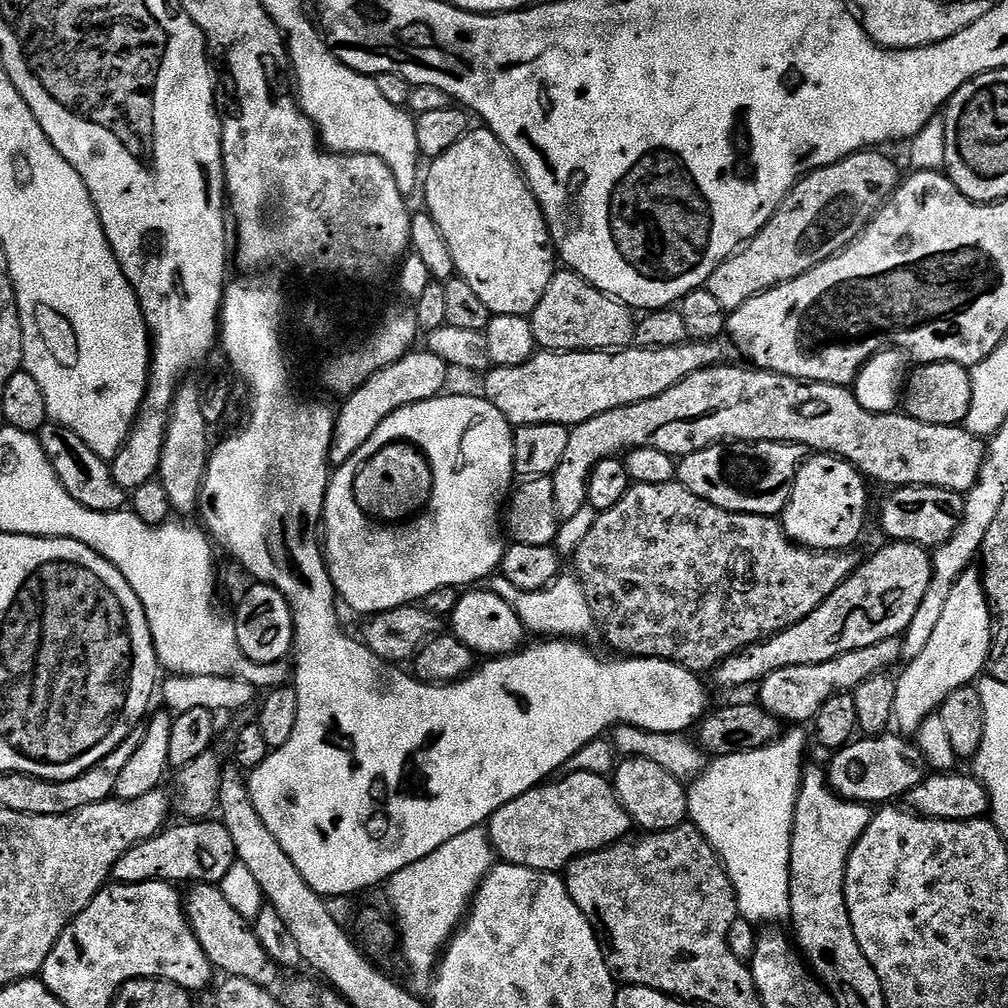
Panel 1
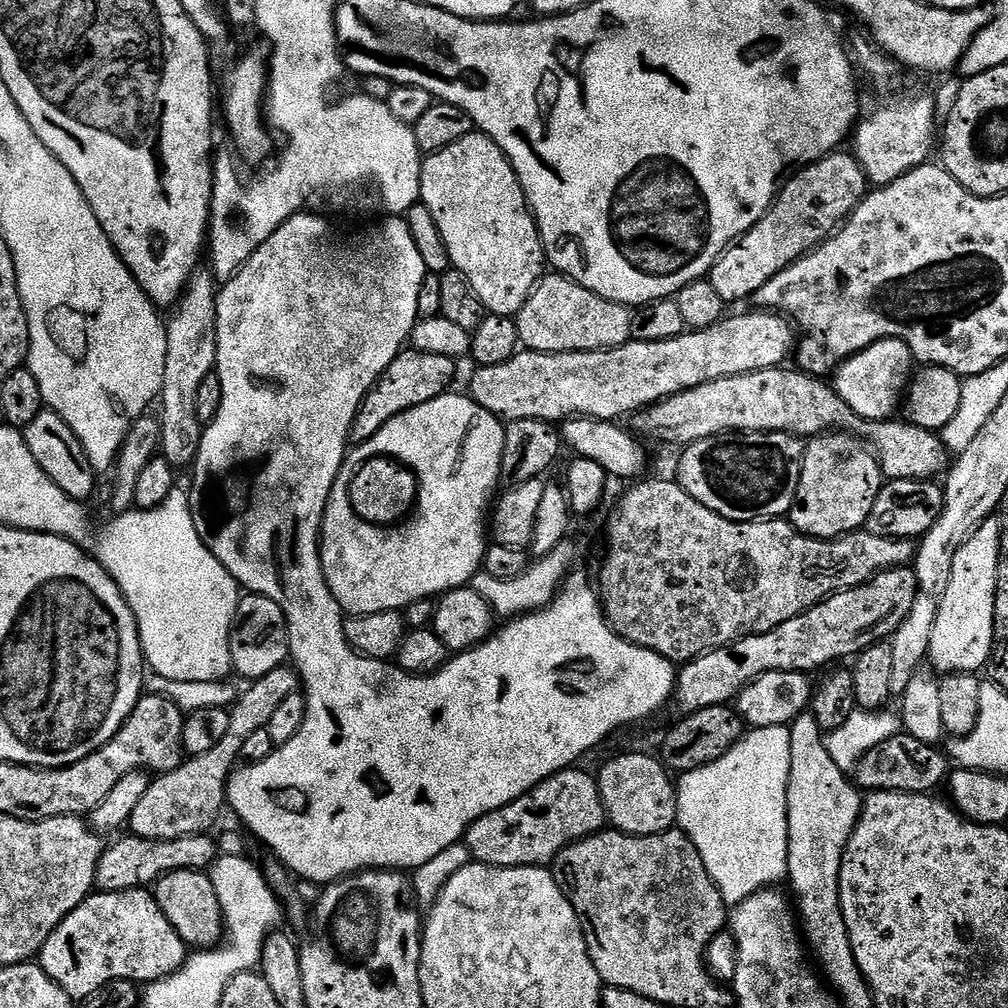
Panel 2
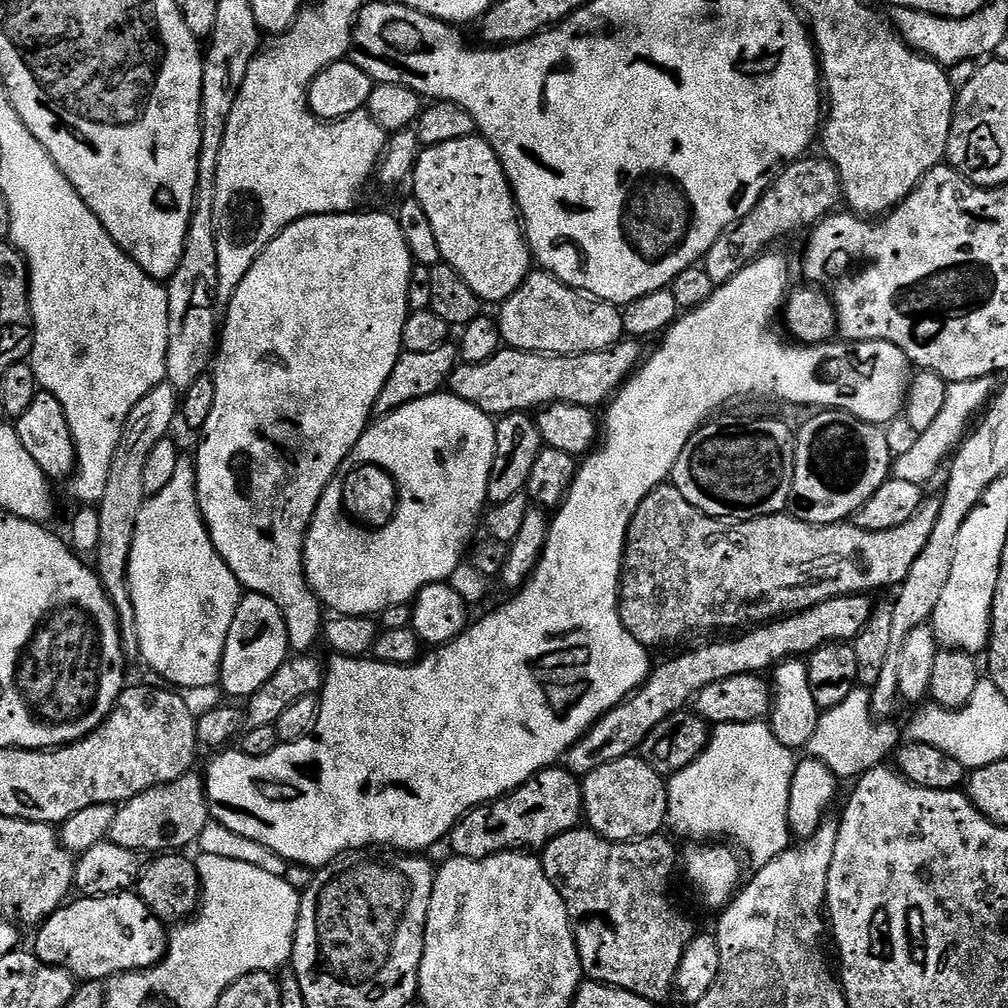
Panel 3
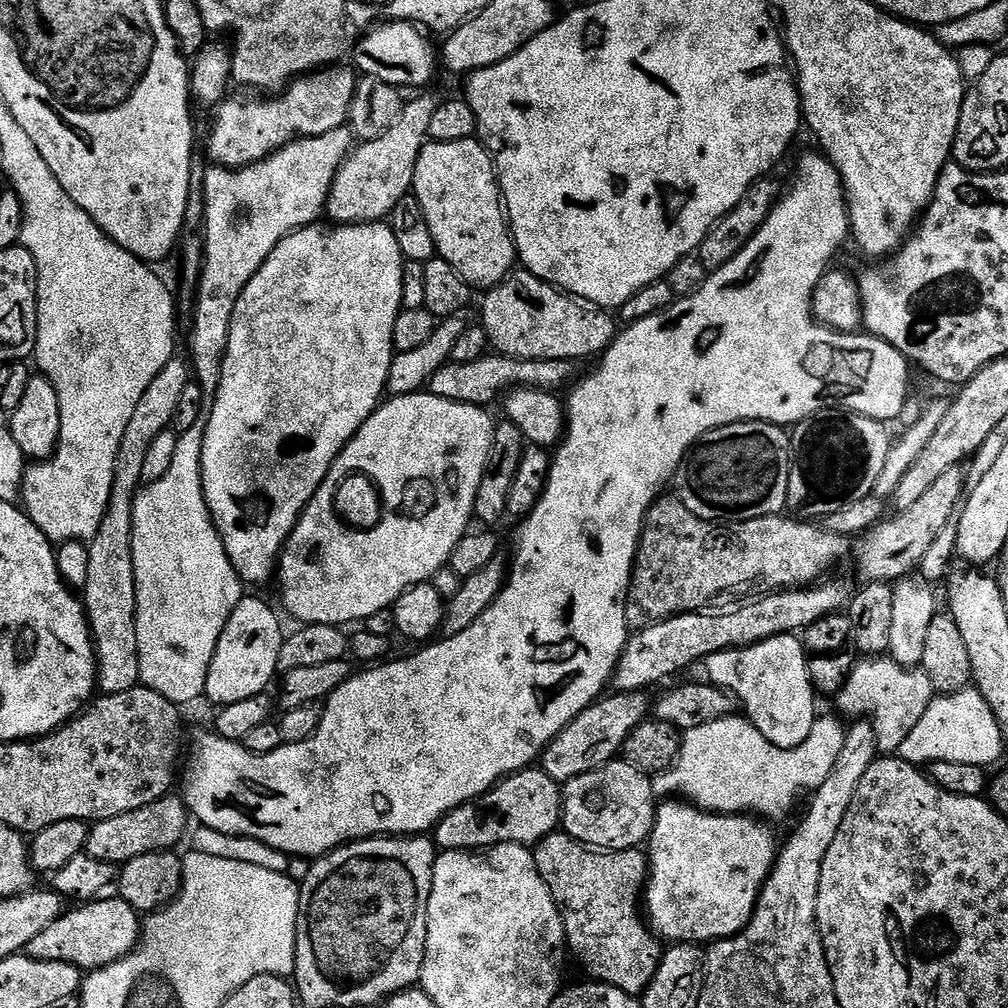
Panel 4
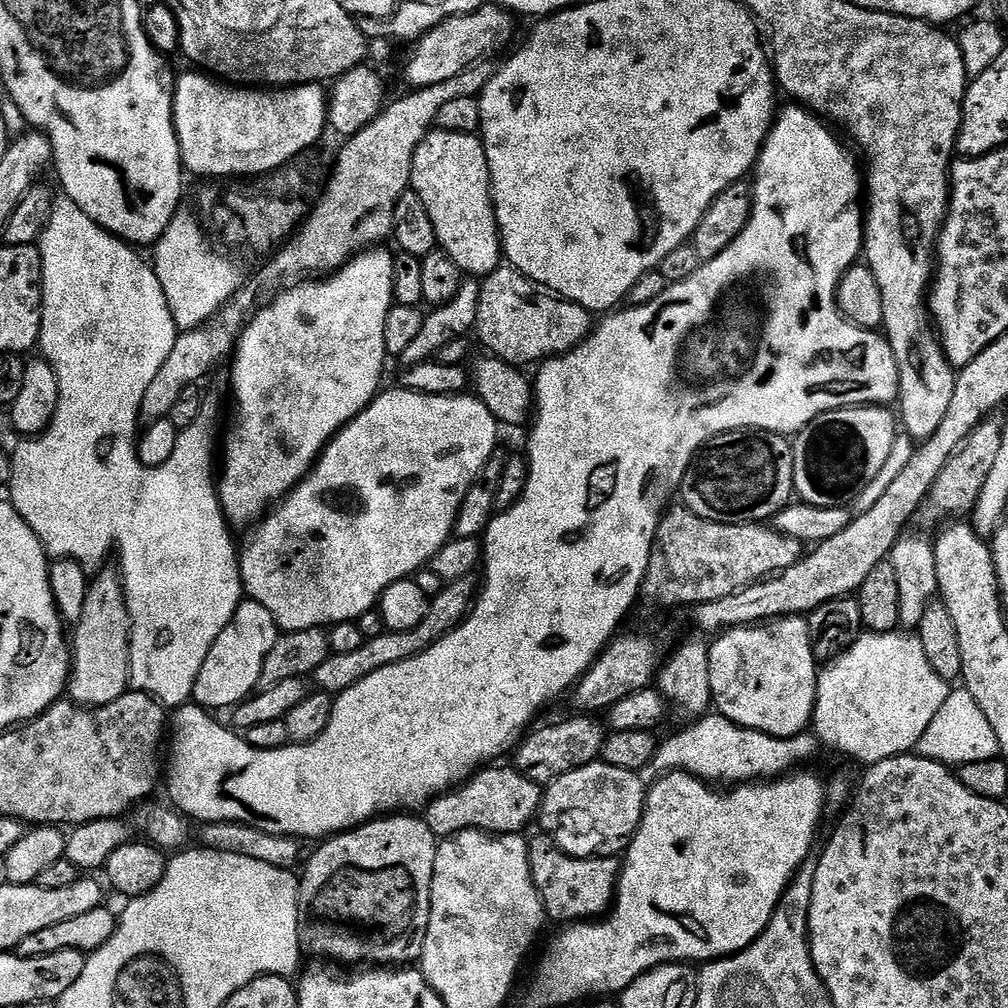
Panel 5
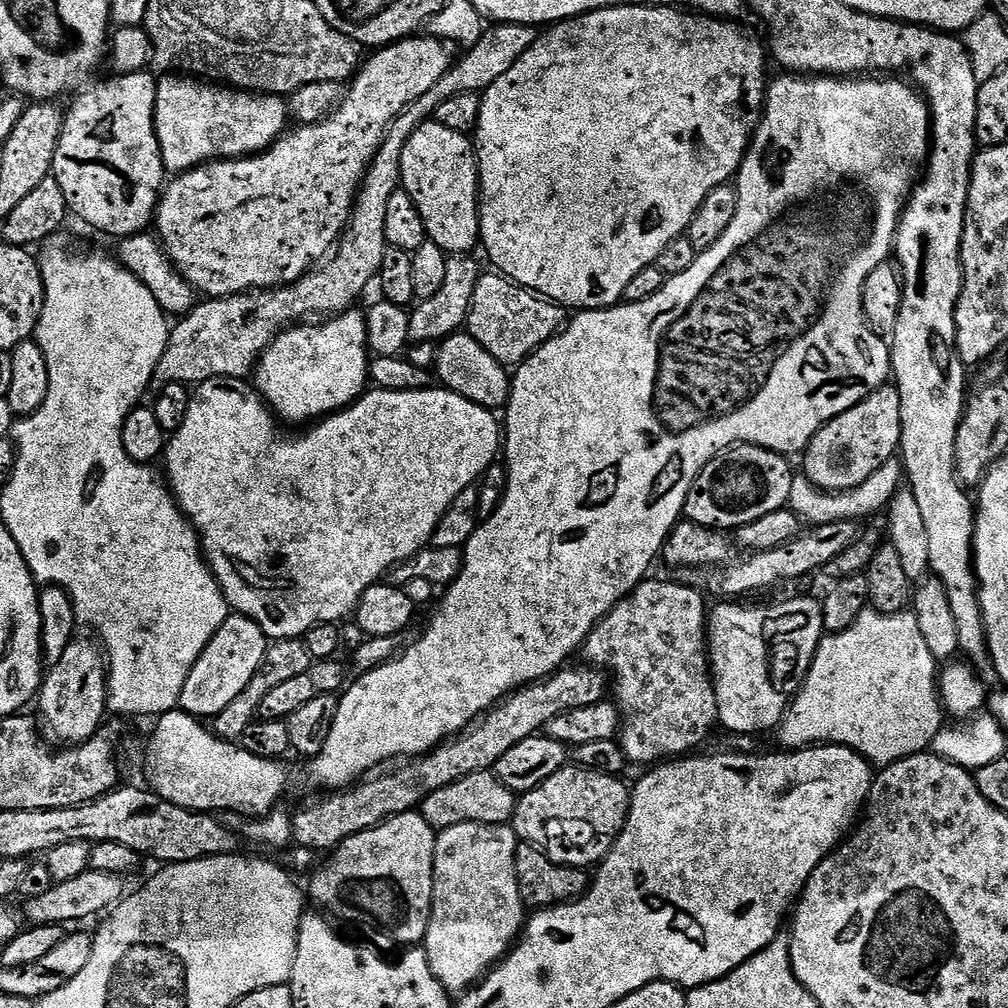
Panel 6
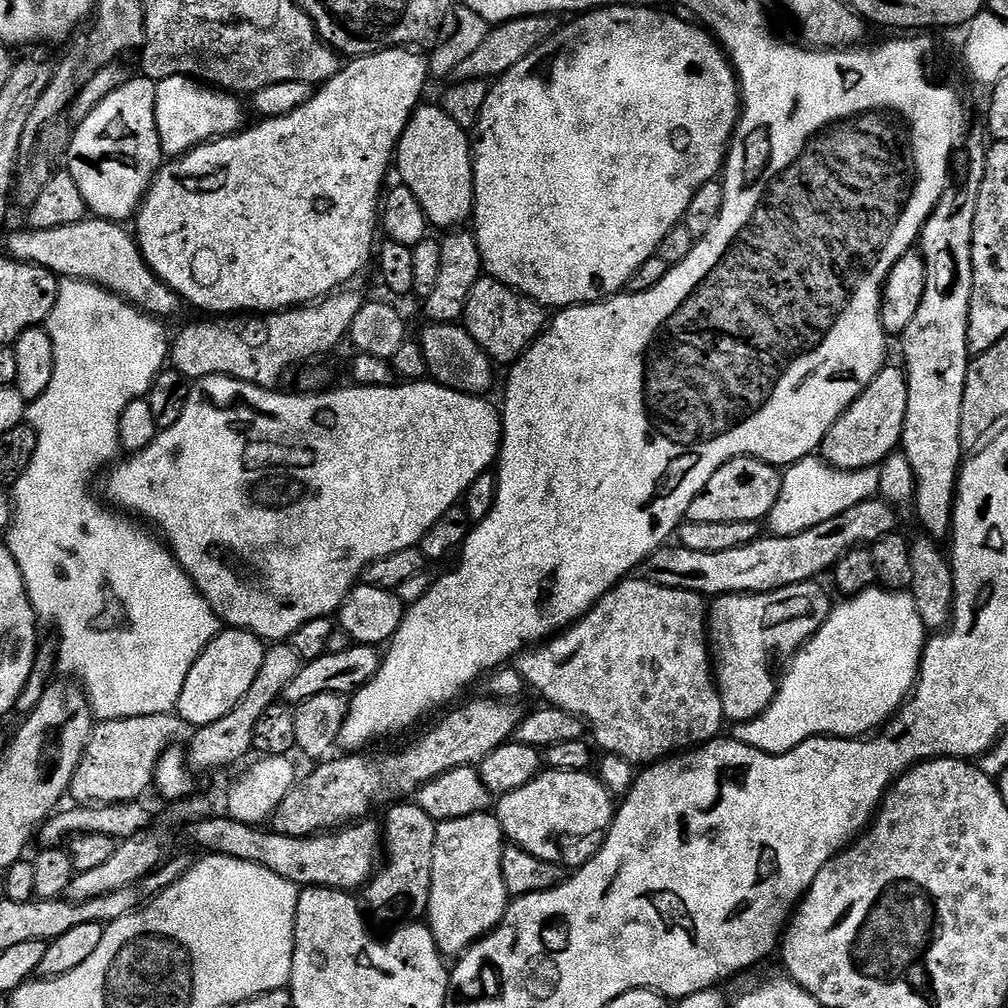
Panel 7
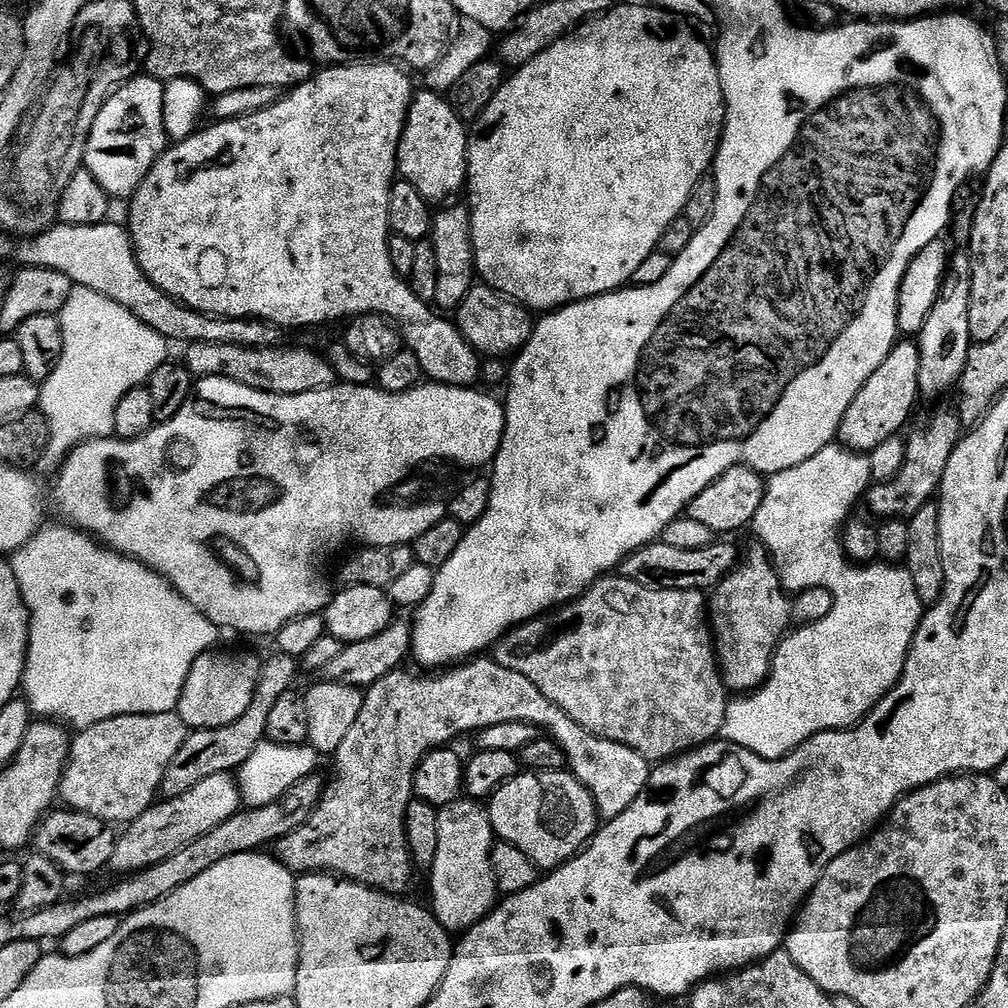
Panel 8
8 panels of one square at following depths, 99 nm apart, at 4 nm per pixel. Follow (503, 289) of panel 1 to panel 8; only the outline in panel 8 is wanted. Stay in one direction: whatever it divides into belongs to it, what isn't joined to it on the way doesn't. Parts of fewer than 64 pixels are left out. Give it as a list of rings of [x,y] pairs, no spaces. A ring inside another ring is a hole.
[[[427,90],[417,91],[408,108],[408,118],[404,122],[404,133],[396,151],[396,167],[399,175],[409,184],[413,184],[418,194],[429,202],[444,200],[465,187],[468,178],[468,137],[465,121],[454,114],[447,99],[441,93]]]

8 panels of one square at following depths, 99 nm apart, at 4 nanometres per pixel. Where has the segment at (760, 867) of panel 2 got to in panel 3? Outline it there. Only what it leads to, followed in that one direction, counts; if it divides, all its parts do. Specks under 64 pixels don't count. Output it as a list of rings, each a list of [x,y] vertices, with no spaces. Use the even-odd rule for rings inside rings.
[[[761,722],[759,724],[717,724],[715,725],[714,731],[709,735],[708,737],[708,745],[706,746],[706,750],[699,756],[697,760],[694,762],[690,762],[690,766],[686,766],[681,772],[676,772],[670,779],[667,781],[668,785],[668,818],[666,821],[667,827],[670,829],[673,828],[674,831],[677,832],[680,836],[689,836],[690,839],[692,839],[692,842],[720,842],[720,841],[728,841],[731,842],[743,855],[746,857],[748,855],[748,860],[750,863],[752,863],[751,867],[753,869],[761,868],[762,866],[766,866],[766,862],[770,862],[774,858],[778,858],[778,854],[782,854],[785,850],[790,847],[790,829],[788,826],[788,807],[790,806],[790,786],[794,783],[794,777],[797,775],[798,772],[798,764],[797,761],[794,759],[792,761],[792,756],[794,756],[793,749],[787,748],[785,744],[782,742],[778,742],[778,738],[774,733],[772,733],[771,727],[767,723]]]

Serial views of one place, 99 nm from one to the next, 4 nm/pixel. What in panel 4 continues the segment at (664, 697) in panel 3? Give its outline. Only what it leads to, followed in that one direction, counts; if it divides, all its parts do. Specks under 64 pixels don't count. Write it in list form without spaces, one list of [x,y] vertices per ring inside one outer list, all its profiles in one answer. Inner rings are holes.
[[[613,691],[611,694],[605,695],[603,698],[591,704],[586,710],[582,710],[582,714],[578,714],[578,718],[574,718],[574,722],[570,722],[570,726],[566,726],[566,730],[562,730],[562,734],[558,734],[544,748],[544,751],[538,761],[539,767],[544,769],[544,773],[550,778],[554,778],[557,784],[563,786],[568,781],[578,778],[582,774],[590,774],[590,770],[598,770],[604,764],[611,764],[613,760],[621,755],[626,738],[630,738],[630,734],[642,721],[649,719],[650,716],[650,696],[647,691],[642,692],[618,692]]]

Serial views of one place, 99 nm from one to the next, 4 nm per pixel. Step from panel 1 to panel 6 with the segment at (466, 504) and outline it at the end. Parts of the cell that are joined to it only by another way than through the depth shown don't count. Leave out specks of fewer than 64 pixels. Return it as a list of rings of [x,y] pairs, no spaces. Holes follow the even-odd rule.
[[[219,376],[216,381],[205,380],[199,385],[182,426],[167,441],[167,479],[180,507],[202,537],[203,547],[210,553],[211,570],[220,581],[229,605],[239,615],[256,620],[269,641],[295,640],[307,637],[308,631],[319,624],[336,624],[343,616],[351,617],[360,607],[360,599],[368,588],[381,583],[392,569],[432,544],[432,536],[451,510],[452,503],[469,491],[473,487],[471,484],[475,485],[491,464],[497,463],[496,451],[502,448],[502,424],[492,416],[495,415],[489,409],[462,398],[456,392],[449,392],[443,386],[429,386],[413,392],[368,390],[355,404],[321,419],[307,429],[309,432],[305,436],[296,437],[279,428],[281,425],[272,409],[247,379],[231,380],[229,376]]]

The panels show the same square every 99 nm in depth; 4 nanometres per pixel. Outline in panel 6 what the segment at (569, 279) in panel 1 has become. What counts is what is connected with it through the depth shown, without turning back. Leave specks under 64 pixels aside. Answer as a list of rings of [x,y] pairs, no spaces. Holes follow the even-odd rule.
[[[484,274],[480,277],[466,331],[487,352],[494,354],[500,364],[519,366],[565,327],[566,312],[561,305],[552,300],[545,300],[543,296],[537,296],[528,288],[521,288],[506,276],[491,275]]]

